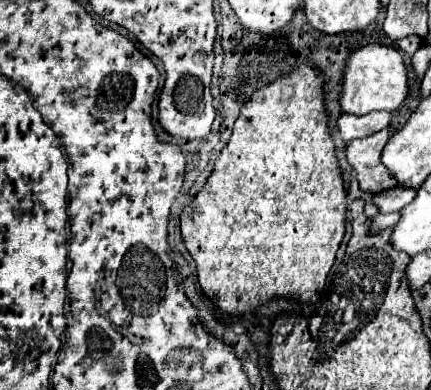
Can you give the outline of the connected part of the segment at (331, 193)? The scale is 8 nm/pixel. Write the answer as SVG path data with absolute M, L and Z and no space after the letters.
M295 62L287 72L283 72L275 82L261 86L253 92L253 96L243 104L239 118L233 124L233 134L225 148L221 150L215 168L211 176L207 178L205 186L195 194L193 202L183 208L181 212L181 234L183 242L193 256L197 264L199 284L203 292L213 300L213 304L223 312L245 312L251 308L257 308L259 304L277 298L277 296L289 296L303 304L315 304L319 300L319 294L323 292L325 278L335 262L335 254L339 250L339 244L345 236L345 210L347 210L347 188L341 178L341 168L335 158L335 142L331 138L331 130L327 124L329 112L325 108L325 92L323 92L323 76L315 68L313 62Z

